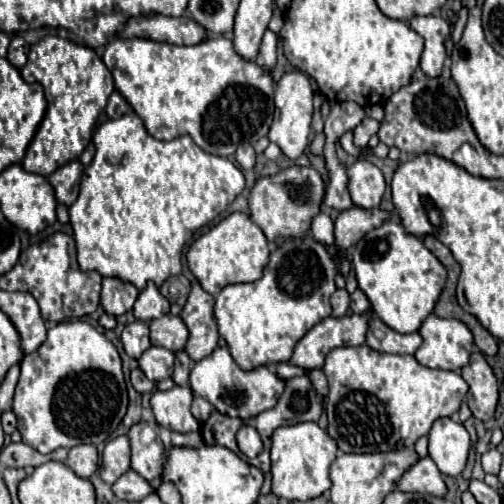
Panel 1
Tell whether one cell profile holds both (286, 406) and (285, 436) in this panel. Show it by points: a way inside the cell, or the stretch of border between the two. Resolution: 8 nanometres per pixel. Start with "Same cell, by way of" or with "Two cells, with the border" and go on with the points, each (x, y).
Two cells, with the border (270, 473), (270, 447), (273, 432), (276, 431), (277, 428), (280, 428), (281, 426), (292, 426), (295, 424), (300, 424), (301, 422), (317, 423)

